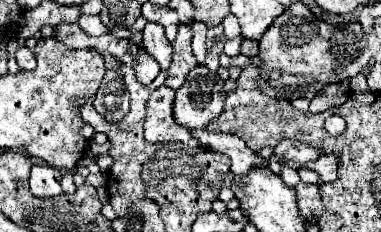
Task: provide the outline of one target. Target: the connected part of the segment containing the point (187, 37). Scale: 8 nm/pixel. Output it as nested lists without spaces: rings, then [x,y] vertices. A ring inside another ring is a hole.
[[[180,25],[176,39],[170,41],[172,63],[168,69],[168,87],[172,89],[178,89],[184,83],[188,71],[196,67],[196,57],[192,55],[190,43],[192,43],[192,29],[188,25]]]

